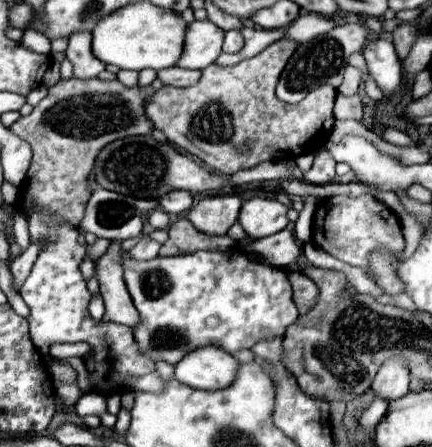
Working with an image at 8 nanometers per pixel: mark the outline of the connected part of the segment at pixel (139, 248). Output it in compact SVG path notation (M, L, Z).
M142 235L142 239L138 241L138 245L134 249L130 249L130 255L136 255L136 259L152 259L158 255L160 251L160 243L150 239L148 235Z

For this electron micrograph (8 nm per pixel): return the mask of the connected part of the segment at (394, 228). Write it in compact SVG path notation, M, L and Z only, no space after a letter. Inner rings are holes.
M368 193L360 197L336 195L322 199L314 215L312 243L322 251L330 253L332 257L356 267L364 267L366 271L368 271L366 261L368 251L374 251L376 247L388 247L390 251L404 249L404 237L398 217L394 215L394 211L384 207L378 199L374 199Z

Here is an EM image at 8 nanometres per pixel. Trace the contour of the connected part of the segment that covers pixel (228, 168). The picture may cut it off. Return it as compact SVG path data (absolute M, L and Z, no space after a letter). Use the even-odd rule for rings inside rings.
M280 39L256 57L244 59L238 65L220 67L214 63L202 71L202 79L196 83L196 87L176 89L164 85L146 103L146 113L154 127L160 129L172 145L184 149L192 157L198 157L222 175L234 175L240 169L250 169L270 159L282 161L304 153L314 153L330 137L335 122L333 107L337 90L324 83L312 89L306 99L296 105L282 103L274 95L284 63L296 45L298 43L294 41ZM208 139L226 141L212 143ZM238 143L250 145L248 155L236 155Z

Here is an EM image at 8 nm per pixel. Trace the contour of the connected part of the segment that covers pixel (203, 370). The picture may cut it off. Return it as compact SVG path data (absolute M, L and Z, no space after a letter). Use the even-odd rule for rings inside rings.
M198 347L174 365L174 377L196 389L224 389L234 381L238 361L218 347Z

